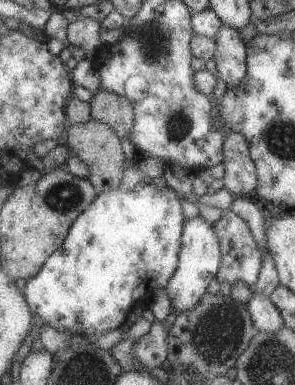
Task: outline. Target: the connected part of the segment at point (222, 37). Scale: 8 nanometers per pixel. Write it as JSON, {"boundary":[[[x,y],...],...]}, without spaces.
{"boundary":[[[221,23],[213,39],[216,45],[213,61],[217,68],[217,77],[223,80],[226,86],[243,81],[247,54],[238,31]]]}

